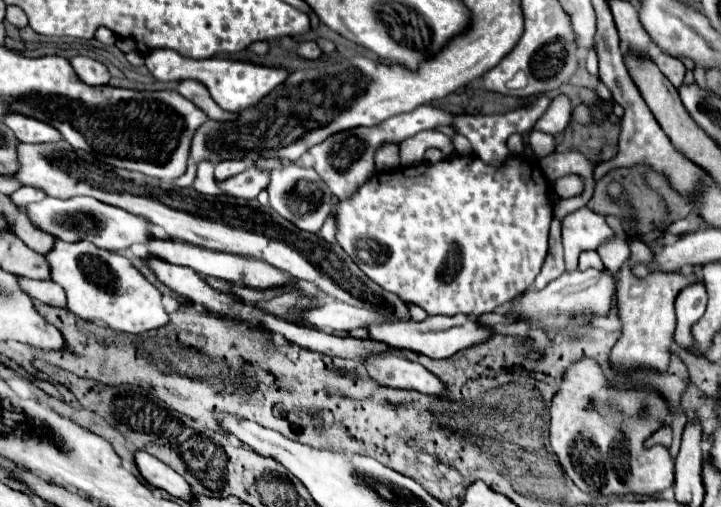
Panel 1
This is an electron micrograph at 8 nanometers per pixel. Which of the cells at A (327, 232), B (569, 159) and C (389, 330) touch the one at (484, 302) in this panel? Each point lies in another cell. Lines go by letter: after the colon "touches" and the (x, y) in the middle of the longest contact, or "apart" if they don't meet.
A: touches (336, 225)
B: touches (543, 173)
C: touches (452, 315)

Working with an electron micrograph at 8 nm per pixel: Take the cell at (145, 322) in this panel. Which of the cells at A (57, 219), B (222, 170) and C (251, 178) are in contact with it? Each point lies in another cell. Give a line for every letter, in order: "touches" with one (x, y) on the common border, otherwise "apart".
A: touches (88, 241)
B: apart
C: apart

